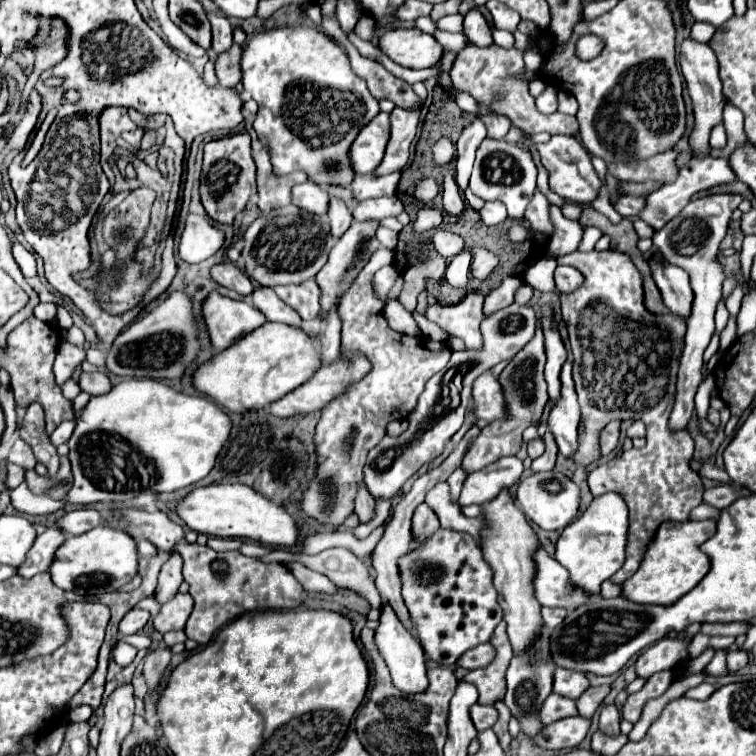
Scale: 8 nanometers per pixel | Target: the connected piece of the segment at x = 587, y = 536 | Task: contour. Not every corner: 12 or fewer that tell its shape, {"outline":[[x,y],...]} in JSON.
{"outline":[[594,497],[556,543],[556,561],[592,595],[626,559],[628,509]]}

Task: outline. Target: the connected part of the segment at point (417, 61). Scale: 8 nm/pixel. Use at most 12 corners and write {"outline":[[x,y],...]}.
{"outline":[[388,29],[380,49],[410,69],[434,67],[442,45],[420,29]]}

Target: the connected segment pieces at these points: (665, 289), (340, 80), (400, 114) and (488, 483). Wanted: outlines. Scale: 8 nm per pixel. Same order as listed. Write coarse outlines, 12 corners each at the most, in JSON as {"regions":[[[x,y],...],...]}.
{"regions":[[[654,257],[654,281],[664,305],[684,321],[694,291],[684,269]],[[304,25],[244,45],[274,175],[350,187],[380,113],[342,47]],[[418,111],[390,113],[390,141],[372,175],[402,171],[416,135]],[[518,457],[468,475],[460,491],[462,507],[488,503],[504,487],[518,483]]]}

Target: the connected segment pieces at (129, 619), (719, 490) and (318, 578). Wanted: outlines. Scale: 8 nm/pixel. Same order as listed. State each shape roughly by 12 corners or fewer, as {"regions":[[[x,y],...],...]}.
{"regions":[[[134,607],[122,621],[120,633],[134,635],[150,619],[148,611]],[[716,485],[704,491],[704,503],[724,509],[750,493],[744,487]],[[290,563],[290,571],[306,591],[334,595],[338,585],[322,573],[300,563]]]}

